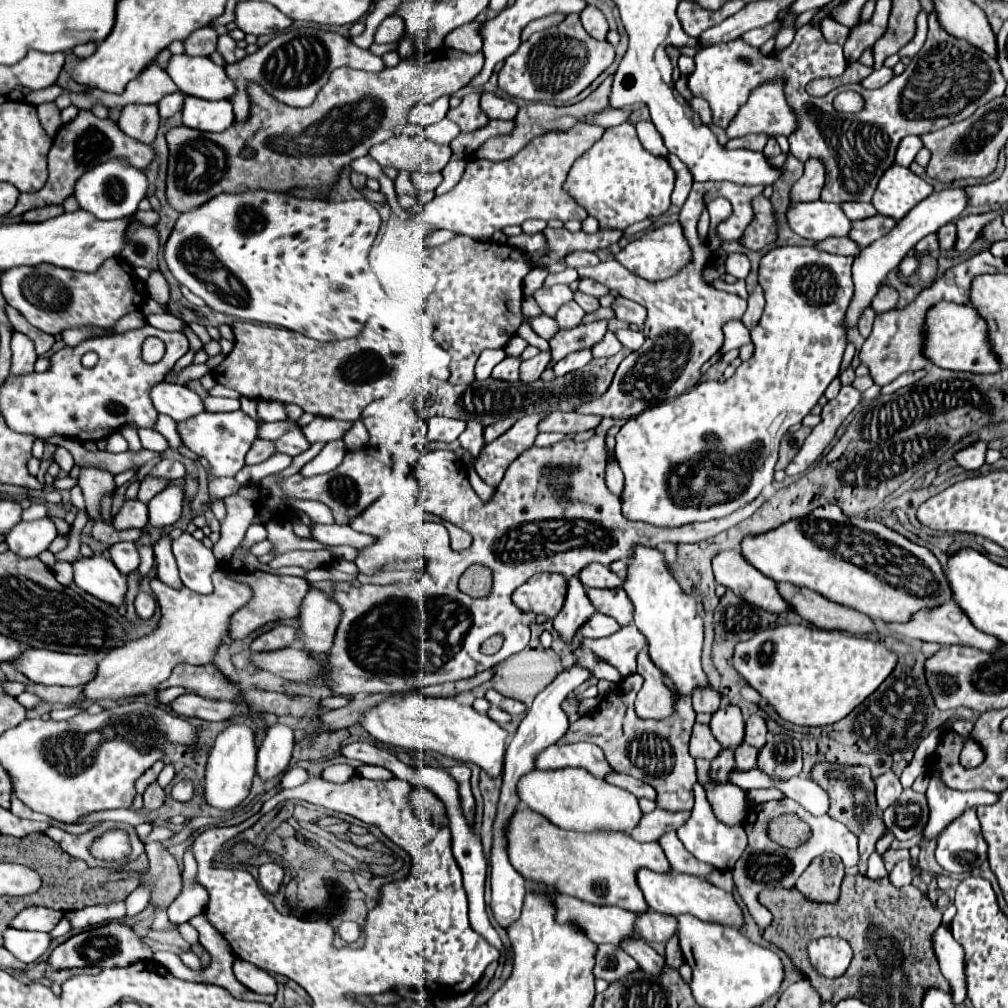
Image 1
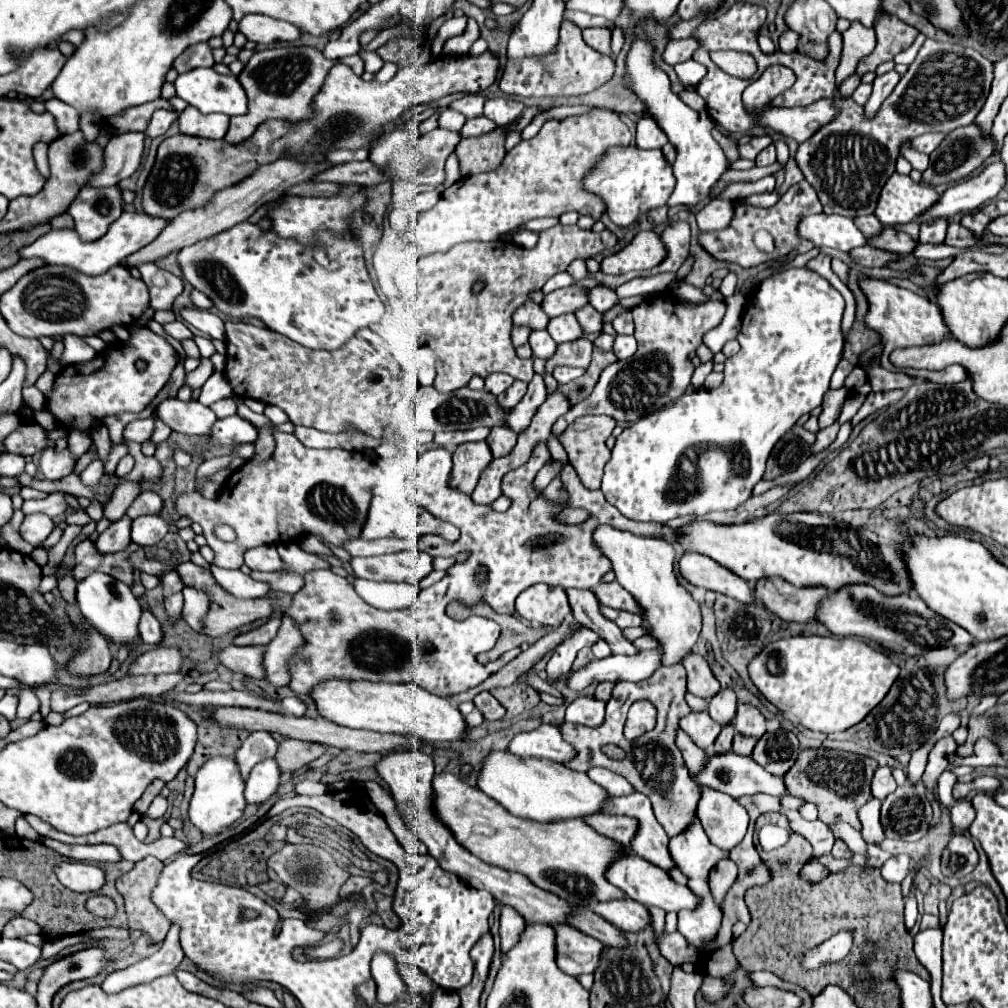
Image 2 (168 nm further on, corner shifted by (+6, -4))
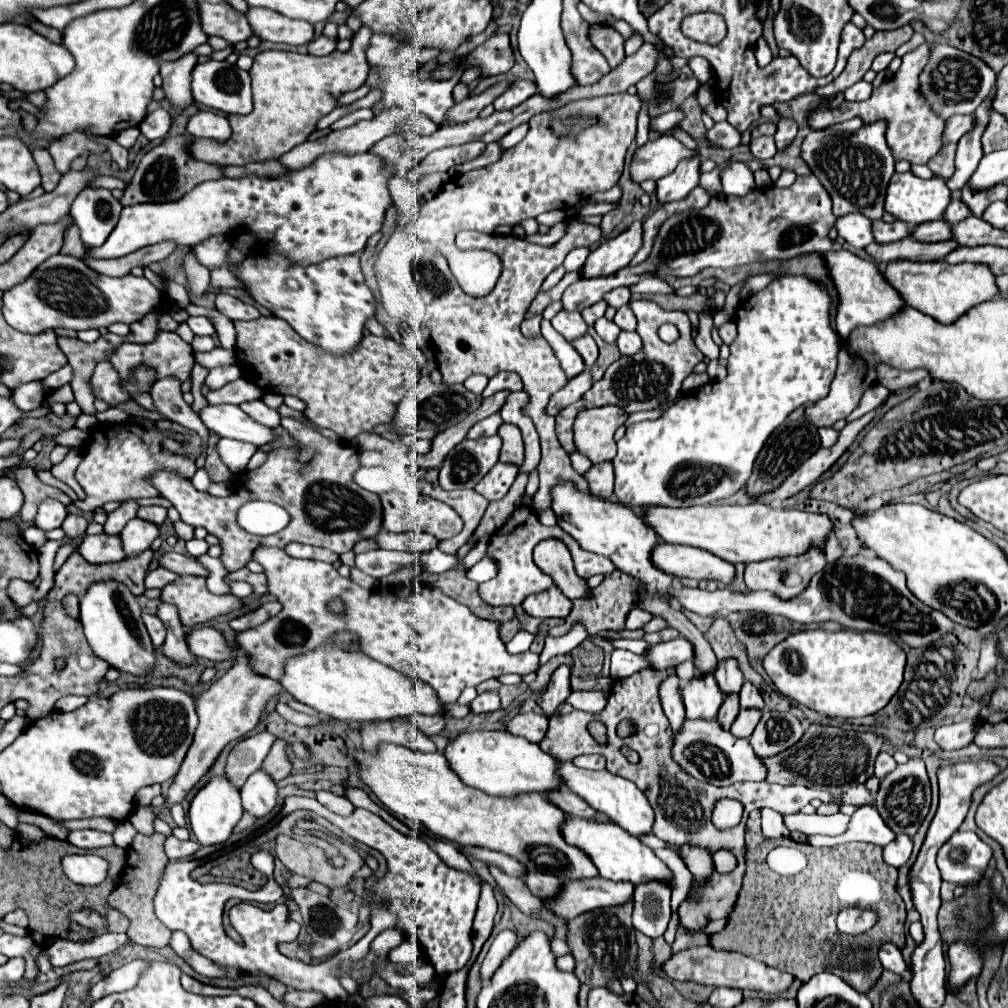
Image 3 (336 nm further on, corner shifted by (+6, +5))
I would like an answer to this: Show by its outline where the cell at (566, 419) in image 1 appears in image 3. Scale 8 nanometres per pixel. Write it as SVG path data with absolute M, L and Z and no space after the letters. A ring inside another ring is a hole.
M600 406L582 410L574 422L574 444L592 464L612 460L616 456L614 432L624 424L628 414L618 406Z

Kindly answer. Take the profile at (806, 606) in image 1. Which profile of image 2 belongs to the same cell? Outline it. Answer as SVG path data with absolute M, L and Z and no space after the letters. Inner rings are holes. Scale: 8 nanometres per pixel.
M766 577L754 583L754 591L762 605L784 617L784 621L796 623L812 623L812 613L816 613L816 605L820 597L828 591L826 587L794 587L782 577Z

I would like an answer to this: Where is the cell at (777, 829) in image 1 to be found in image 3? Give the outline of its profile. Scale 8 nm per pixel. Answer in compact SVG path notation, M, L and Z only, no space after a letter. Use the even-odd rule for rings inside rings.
M754 810L754 812L748 816L748 822L746 822L746 864L748 864L748 870L746 870L746 874L744 874L744 886L742 886L742 890L740 890L740 898L738 898L736 910L734 910L732 916L730 916L730 922L726 924L726 928L724 928L722 932L712 934L712 948L716 948L716 950L734 950L734 952L740 952L740 954L744 954L744 956L748 956L748 958L754 958L754 960L758 960L758 962L764 962L764 964L776 968L776 970L790 972L794 978L798 978L798 980L802 980L802 982L808 982L808 980L810 980L814 974L818 974L818 972L832 972L832 974L836 974L836 976L840 976L846 984L850 984L852 988L856 988L856 992L866 994L866 992L878 982L878 978L882 976L882 970L884 970L882 964L880 964L880 960L878 960L878 948L880 948L880 944L892 942L892 944L896 944L900 950L906 946L906 930L904 930L906 910L904 910L904 902L902 902L902 898L900 898L900 894L898 894L898 890L896 890L898 870L896 870L894 866L884 864L884 860L882 860L882 848L880 848L880 846L874 846L874 844L850 842L850 844L840 844L840 846L832 846L832 848L816 848L816 846L810 846L810 844L800 844L800 850L802 850L802 852L806 854L806 858L808 858L808 866L806 866L800 874L796 874L796 876L782 878L782 876L778 876L776 872L772 872L772 870L768 868L768 864L766 864L766 852L770 852L774 846L780 846L780 844L790 844L790 846L794 846L792 842L766 840L766 838L762 838L762 832L760 832L760 810ZM842 908L872 908L872 910L880 916L880 920L876 922L876 926L874 926L872 930L868 930L868 932L864 932L864 934L860 934L860 936L840 936L838 930L834 930L834 922L836 922L836 916L838 916L838 912L840 912Z

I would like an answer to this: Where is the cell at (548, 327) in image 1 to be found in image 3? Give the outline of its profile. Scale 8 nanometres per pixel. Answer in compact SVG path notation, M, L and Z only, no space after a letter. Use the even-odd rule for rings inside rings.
M542 320L542 336L548 340L550 348L556 350L556 358L560 360L562 370L568 378L574 378L584 370L584 360L580 360L580 354L570 346L568 340L564 340L548 320Z

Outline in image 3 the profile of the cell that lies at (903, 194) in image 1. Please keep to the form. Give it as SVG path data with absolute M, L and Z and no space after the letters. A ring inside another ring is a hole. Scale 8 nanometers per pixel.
M896 172L888 184L888 192L886 192L886 202L884 202L884 210L890 212L892 216L896 216L898 220L916 226L922 222L930 222L930 220L940 220L946 206L950 202L950 190L946 186L946 182L942 178L918 178L912 172Z

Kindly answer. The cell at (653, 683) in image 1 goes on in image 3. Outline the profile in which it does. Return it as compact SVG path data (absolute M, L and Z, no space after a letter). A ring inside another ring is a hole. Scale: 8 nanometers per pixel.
M542 540L534 548L534 562L540 570L548 572L554 584L570 600L580 600L592 596L592 588L584 578L574 572L570 552L562 540Z

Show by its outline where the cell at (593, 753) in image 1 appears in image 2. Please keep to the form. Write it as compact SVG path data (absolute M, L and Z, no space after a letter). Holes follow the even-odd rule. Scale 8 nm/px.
M542 723L534 731L518 733L510 741L508 751L518 757L540 757L556 763L568 761L574 753L574 749L562 741L558 725L546 725L546 723Z

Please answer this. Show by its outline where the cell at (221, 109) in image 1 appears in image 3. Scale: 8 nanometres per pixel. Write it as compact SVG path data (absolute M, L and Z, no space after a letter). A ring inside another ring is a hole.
M200 110L188 120L186 132L194 138L226 140L232 130L230 130L230 124L224 116L220 116L216 112L210 112L210 110Z

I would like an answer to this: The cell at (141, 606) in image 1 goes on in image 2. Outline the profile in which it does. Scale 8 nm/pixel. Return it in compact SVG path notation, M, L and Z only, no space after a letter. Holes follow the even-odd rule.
M144 611L140 617L140 639L148 645L158 645L162 637L164 637L164 631L160 621L150 611Z

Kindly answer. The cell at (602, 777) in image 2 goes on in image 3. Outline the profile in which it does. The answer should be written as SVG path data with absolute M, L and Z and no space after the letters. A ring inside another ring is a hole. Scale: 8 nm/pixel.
M590 754L590 756L578 756L576 760L572 760L578 768L586 768L586 770L604 770L606 768L606 760L604 756L598 754Z

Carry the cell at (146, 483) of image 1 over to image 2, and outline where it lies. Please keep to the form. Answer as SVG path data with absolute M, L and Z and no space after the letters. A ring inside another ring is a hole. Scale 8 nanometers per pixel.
M144 491L136 497L132 509L128 509L128 517L138 519L142 515L156 515L160 511L162 511L162 499L152 491Z

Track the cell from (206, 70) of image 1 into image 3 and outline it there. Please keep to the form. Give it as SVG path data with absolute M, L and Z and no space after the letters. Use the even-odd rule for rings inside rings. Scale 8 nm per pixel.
M208 60L196 64L192 70L192 96L196 102L206 108L224 112L224 114L248 114L252 112L252 92L250 92L250 76L246 70L232 66L228 62Z

